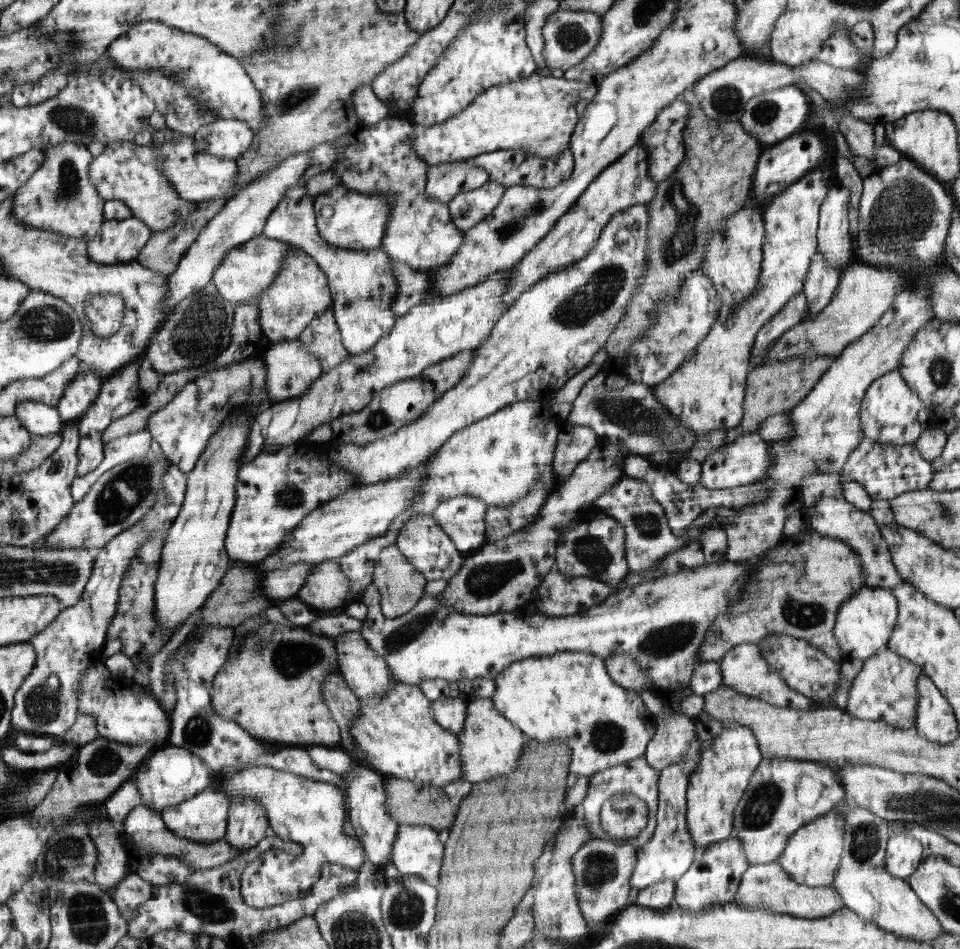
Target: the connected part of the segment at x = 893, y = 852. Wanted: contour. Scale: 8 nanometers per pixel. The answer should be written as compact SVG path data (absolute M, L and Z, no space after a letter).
M909 830L890 837L886 848L886 871L892 876L907 879L924 860L923 845Z

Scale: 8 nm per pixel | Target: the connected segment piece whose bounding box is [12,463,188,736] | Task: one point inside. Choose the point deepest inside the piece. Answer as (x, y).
(47, 702)

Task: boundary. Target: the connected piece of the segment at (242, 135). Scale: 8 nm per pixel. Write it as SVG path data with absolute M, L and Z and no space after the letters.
M216 119L196 131L196 149L223 159L238 159L254 142L255 132L242 119Z

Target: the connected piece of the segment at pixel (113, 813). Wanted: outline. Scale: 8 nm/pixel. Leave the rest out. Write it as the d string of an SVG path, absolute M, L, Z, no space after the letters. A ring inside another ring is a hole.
M133 777L121 785L102 806L110 821L115 824L123 823L128 814L141 804L141 797Z

